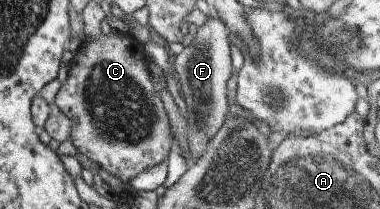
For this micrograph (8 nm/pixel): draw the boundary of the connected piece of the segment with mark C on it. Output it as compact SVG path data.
M112 30L108 34L87 39L75 52L68 78L56 94L54 103L72 122L70 140L75 148L99 164L109 174L130 185L140 172L165 162L175 139L160 92L152 81L144 45L129 32Z

